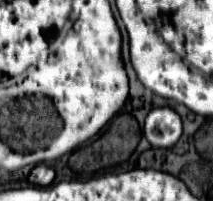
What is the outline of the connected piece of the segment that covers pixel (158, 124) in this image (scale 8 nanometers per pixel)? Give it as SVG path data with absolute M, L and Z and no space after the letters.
M170 107L152 109L144 123L144 137L152 147L172 147L182 135L182 119Z

